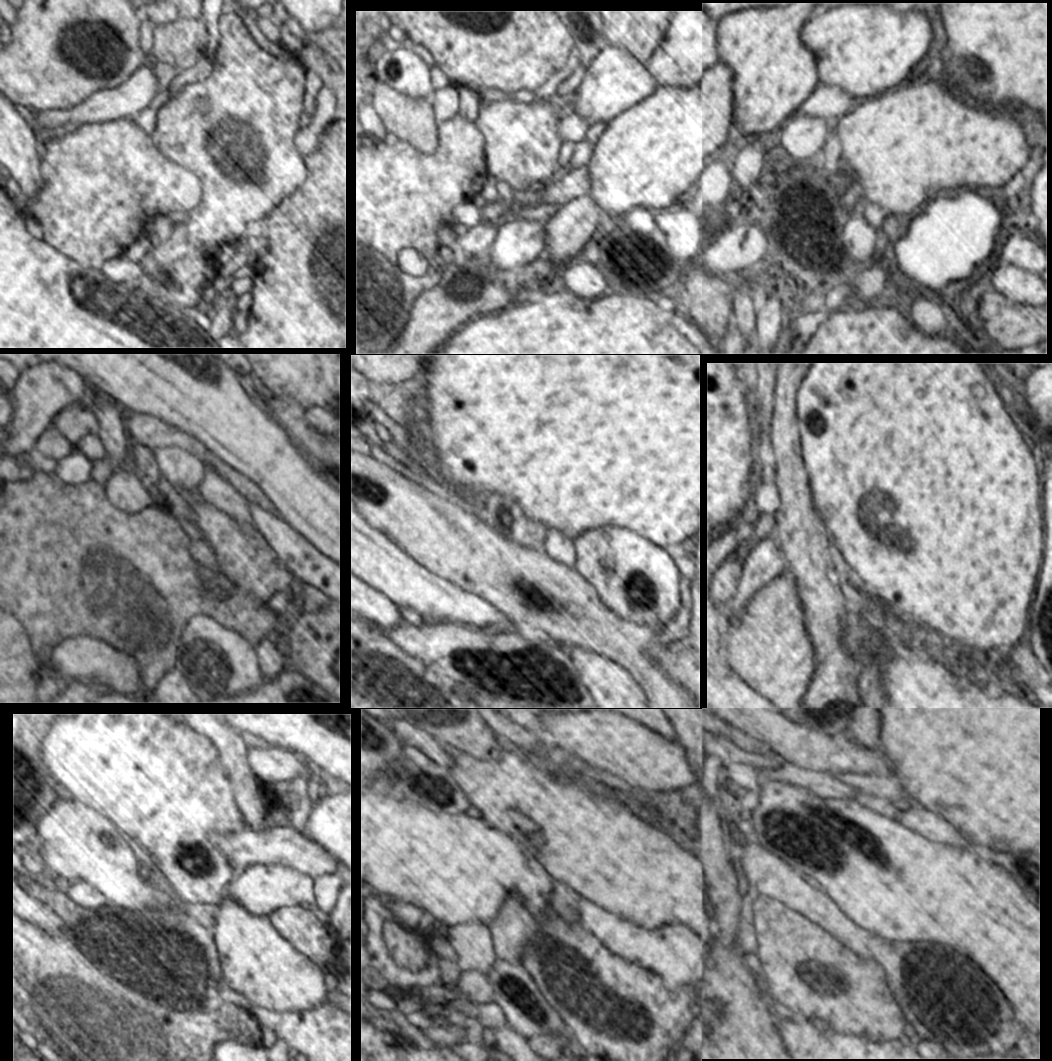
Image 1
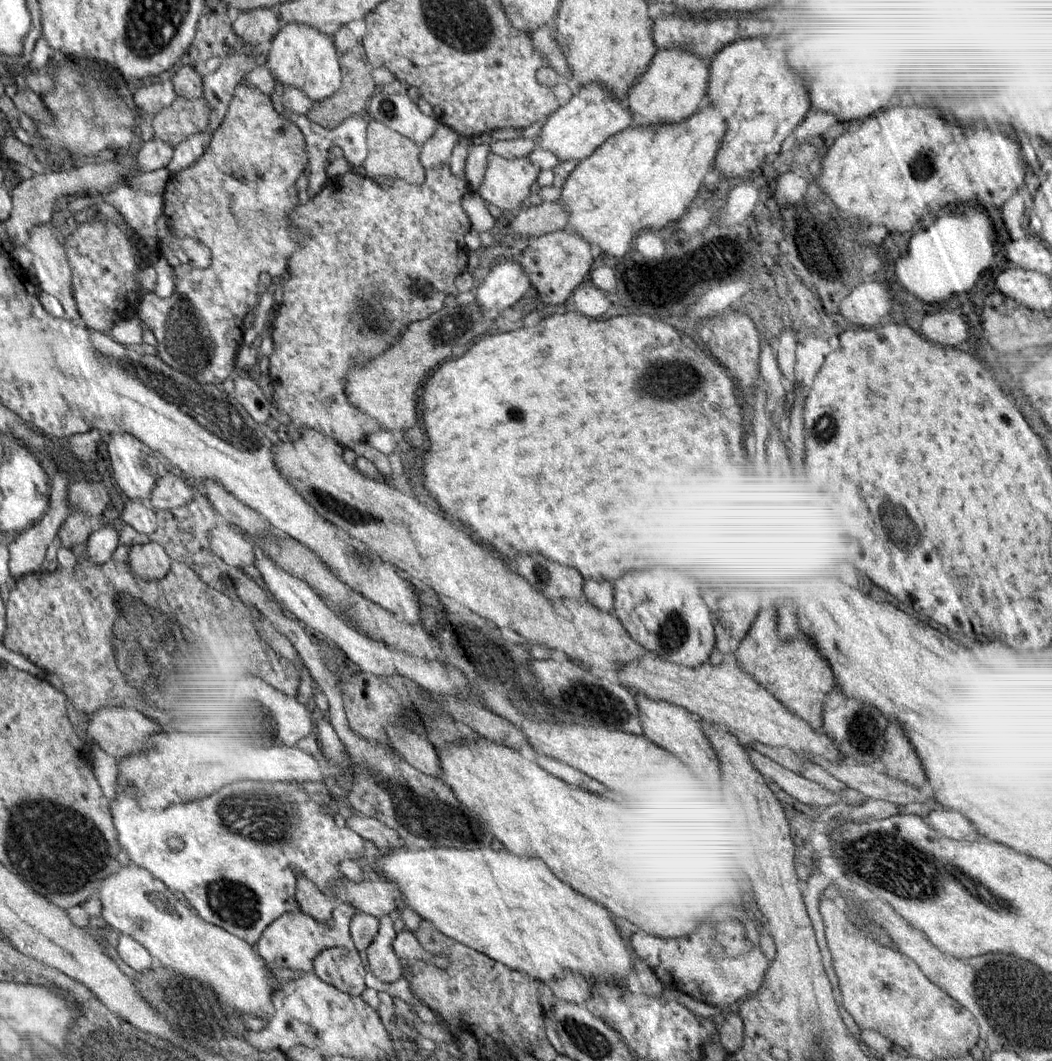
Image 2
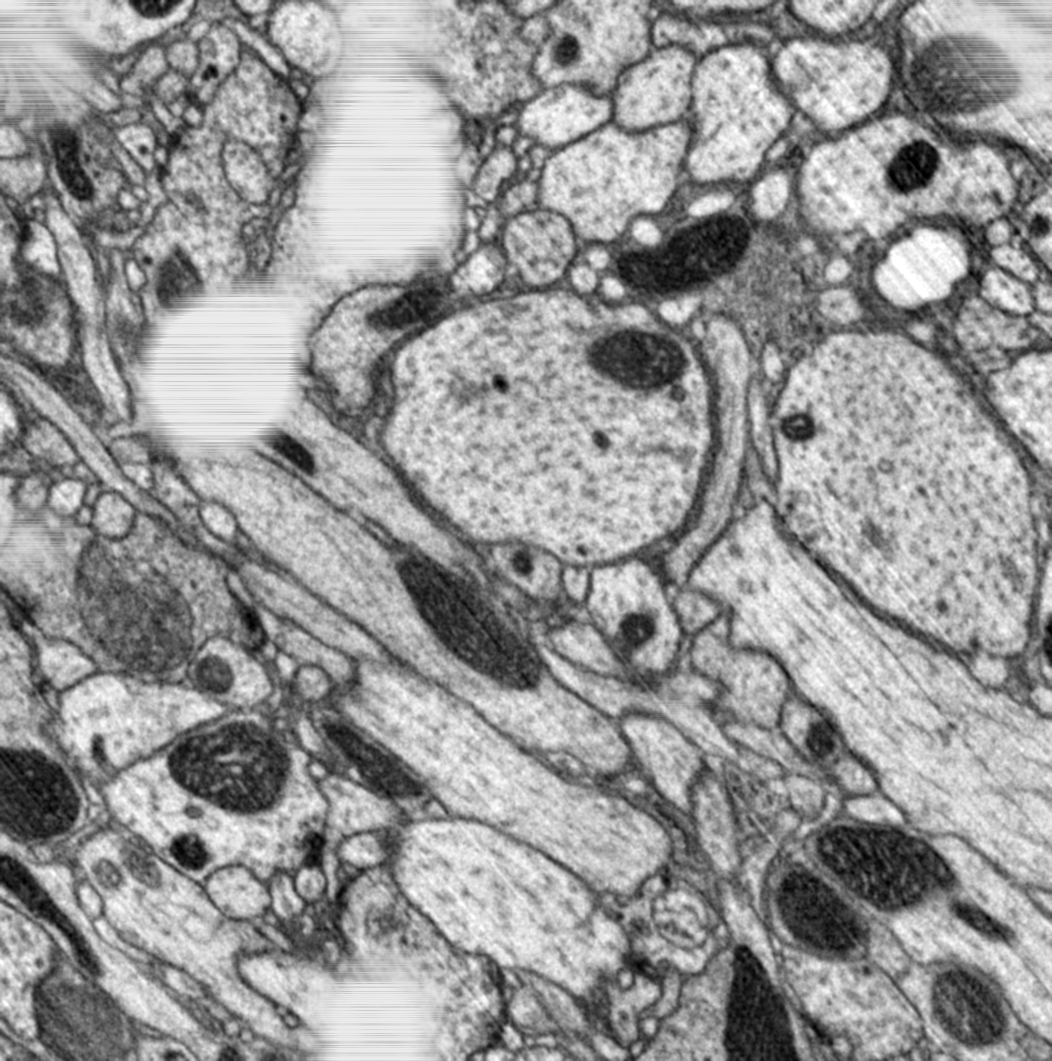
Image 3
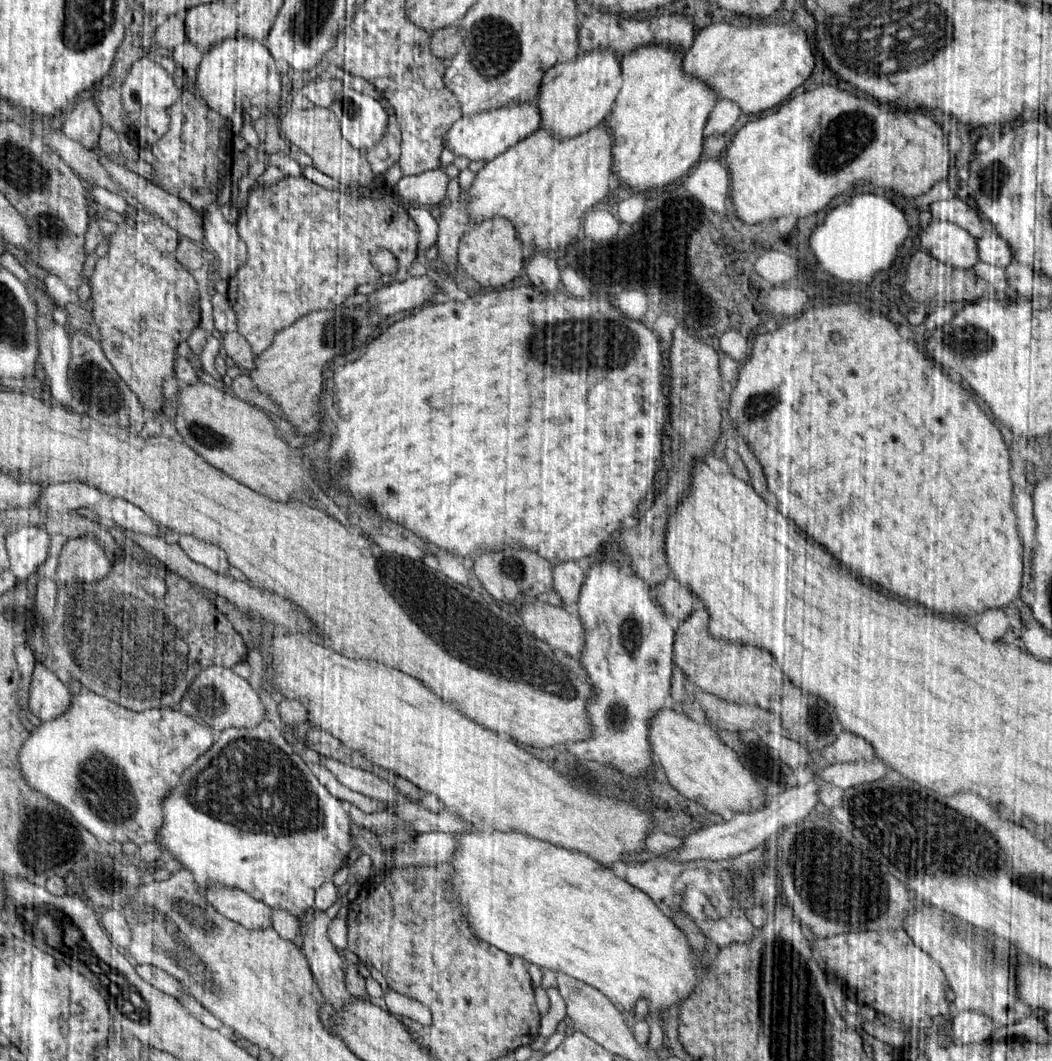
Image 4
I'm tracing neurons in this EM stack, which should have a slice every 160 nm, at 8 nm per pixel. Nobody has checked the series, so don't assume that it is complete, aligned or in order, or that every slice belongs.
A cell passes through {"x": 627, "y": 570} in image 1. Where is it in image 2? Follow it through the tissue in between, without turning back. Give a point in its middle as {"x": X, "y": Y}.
{"x": 662, "y": 609}

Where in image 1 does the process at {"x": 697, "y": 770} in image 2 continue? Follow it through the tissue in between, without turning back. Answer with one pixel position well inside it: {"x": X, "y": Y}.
{"x": 615, "y": 690}

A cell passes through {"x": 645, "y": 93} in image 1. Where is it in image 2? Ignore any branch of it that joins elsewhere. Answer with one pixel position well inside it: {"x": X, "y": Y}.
{"x": 579, "y": 127}

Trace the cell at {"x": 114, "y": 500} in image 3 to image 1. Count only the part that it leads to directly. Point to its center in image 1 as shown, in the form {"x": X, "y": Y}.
{"x": 126, "y": 491}

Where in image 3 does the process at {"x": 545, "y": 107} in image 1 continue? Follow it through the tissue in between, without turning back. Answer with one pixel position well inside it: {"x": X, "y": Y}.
{"x": 501, "y": 167}

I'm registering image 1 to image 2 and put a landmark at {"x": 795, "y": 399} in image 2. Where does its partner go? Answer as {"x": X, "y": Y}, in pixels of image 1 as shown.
{"x": 783, "y": 392}

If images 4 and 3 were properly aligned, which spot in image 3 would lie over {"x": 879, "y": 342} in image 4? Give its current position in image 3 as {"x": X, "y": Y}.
{"x": 914, "y": 387}

